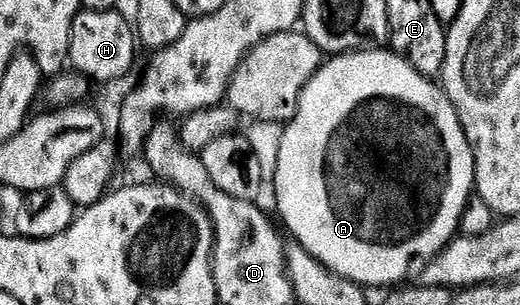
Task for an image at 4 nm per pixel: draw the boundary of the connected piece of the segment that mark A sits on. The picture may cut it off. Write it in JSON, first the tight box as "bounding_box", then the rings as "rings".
{"bounding_box":[274,49,476,288],"rings":[[[363,49],[353,53],[347,53],[345,55],[336,55],[327,58],[323,62],[322,66],[319,67],[318,71],[308,81],[308,85],[303,89],[302,96],[298,102],[298,111],[294,115],[294,118],[289,123],[285,124],[284,130],[286,131],[282,135],[282,140],[278,143],[278,168],[274,171],[274,195],[278,198],[278,211],[282,214],[281,222],[286,222],[285,230],[291,231],[294,234],[293,238],[302,246],[304,249],[308,249],[308,253],[312,253],[312,257],[316,257],[321,261],[328,269],[332,269],[340,277],[350,279],[354,283],[365,285],[367,288],[371,287],[386,287],[389,288],[391,285],[398,285],[403,282],[402,279],[410,271],[410,266],[413,265],[417,259],[421,261],[429,261],[434,256],[441,253],[441,251],[448,246],[451,239],[455,238],[459,234],[460,225],[462,221],[462,215],[465,213],[466,207],[469,205],[471,196],[475,194],[476,188],[474,186],[474,154],[470,148],[470,143],[466,139],[464,129],[460,125],[458,120],[458,114],[456,109],[452,105],[452,101],[447,97],[446,92],[442,90],[441,86],[433,78],[422,75],[416,69],[412,69],[412,65],[408,65],[401,57],[395,55],[393,50],[390,49]]]}

